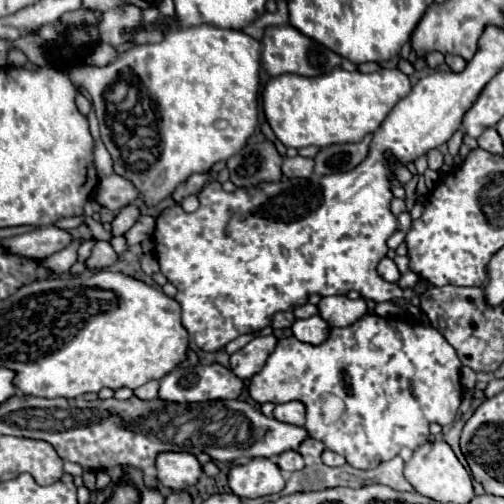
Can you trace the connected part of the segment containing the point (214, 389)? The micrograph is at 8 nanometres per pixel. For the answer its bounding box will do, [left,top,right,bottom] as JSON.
[159,365,243,403]

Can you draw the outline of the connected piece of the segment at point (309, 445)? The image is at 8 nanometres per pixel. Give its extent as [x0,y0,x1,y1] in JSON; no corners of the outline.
[299,437,325,459]

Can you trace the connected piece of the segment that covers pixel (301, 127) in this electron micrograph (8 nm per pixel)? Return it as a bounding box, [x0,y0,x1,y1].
[263,67,411,147]

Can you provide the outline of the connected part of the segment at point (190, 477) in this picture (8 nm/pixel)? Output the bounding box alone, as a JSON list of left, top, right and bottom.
[157,451,201,491]

